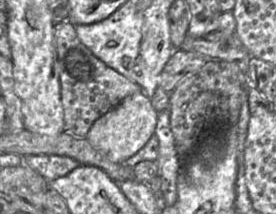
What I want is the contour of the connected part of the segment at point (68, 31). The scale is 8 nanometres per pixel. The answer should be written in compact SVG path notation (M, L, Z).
M68 20L54 25L54 45L64 111L63 132L79 139L86 139L97 119L116 107L125 97L142 92L137 83L119 74L94 56L79 40L75 25Z

